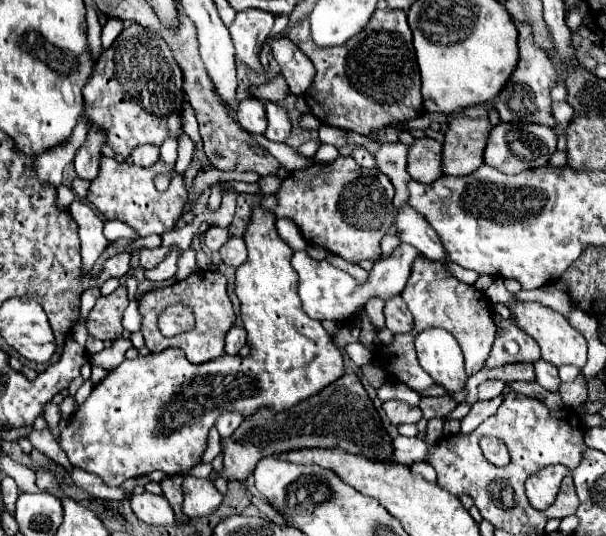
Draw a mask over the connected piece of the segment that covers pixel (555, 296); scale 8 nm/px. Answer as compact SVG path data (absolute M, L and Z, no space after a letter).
M552 283L540 287L540 289L534 289L534 291L524 291L522 289L522 291L516 293L516 297L520 301L538 301L538 303L542 303L542 305L546 305L546 307L562 313L562 315L570 313L570 309L572 309L570 297L564 291L560 291L556 285L552 285Z

